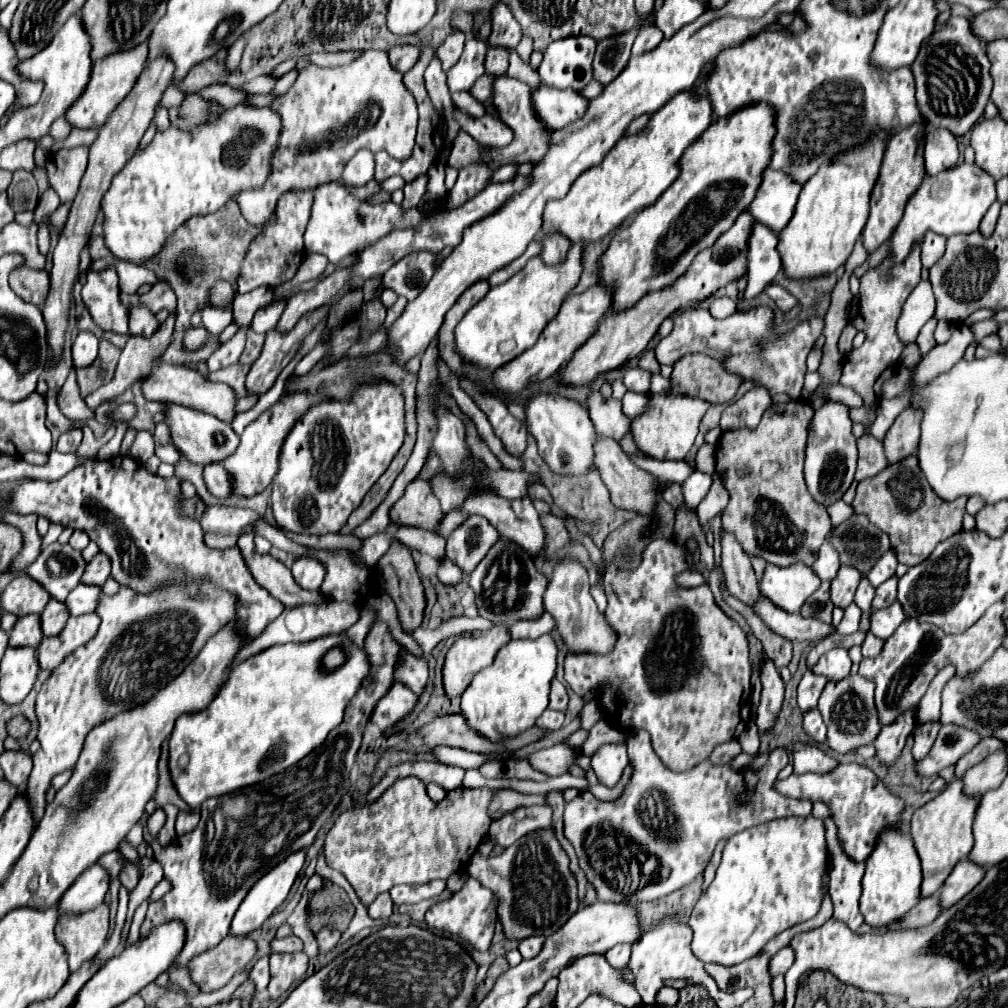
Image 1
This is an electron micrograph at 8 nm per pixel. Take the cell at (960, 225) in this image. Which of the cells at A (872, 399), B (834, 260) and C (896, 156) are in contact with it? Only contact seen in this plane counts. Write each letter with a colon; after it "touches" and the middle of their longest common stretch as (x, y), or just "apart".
A: touches (908, 255)
B: apart
C: touches (904, 208)

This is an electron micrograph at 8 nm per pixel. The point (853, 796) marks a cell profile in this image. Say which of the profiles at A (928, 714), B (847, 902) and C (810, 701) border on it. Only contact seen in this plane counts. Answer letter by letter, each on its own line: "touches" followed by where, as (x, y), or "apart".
A: apart
B: touches (843, 846)
C: apart

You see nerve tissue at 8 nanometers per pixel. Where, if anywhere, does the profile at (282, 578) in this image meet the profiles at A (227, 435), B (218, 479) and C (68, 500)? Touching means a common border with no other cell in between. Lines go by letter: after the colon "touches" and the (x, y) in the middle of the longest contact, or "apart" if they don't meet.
A: apart
B: apart
C: touches (255, 578)

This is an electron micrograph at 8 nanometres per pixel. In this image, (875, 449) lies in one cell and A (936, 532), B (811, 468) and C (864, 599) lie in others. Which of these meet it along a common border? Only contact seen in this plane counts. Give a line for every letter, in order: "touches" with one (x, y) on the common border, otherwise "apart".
A: touches (875, 474)
B: touches (857, 460)
C: apart

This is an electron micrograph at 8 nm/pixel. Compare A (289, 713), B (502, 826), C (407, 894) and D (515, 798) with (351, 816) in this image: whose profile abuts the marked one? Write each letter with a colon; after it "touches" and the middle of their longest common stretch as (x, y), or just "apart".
A: apart
B: touches (488, 830)
C: touches (417, 884)
D: touches (490, 803)

